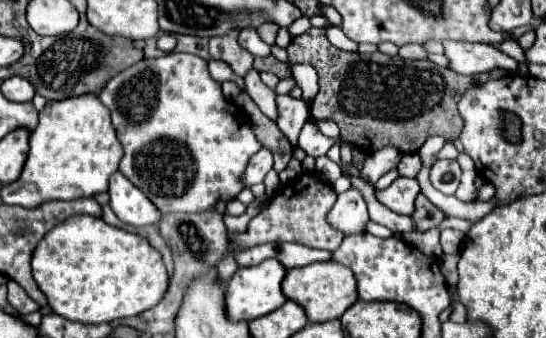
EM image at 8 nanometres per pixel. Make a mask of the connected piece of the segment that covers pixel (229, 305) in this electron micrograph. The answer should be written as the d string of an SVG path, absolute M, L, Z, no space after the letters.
M268 258L256 266L238 268L228 282L226 292L226 314L230 320L254 320L258 316L278 310L288 298L282 292L282 280L286 276L284 266L276 258Z

